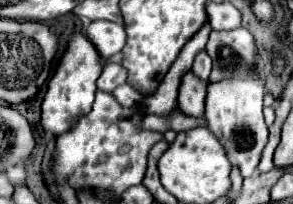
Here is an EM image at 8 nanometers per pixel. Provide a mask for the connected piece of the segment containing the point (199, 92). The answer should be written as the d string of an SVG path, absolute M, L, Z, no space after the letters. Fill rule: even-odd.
M191 70L183 74L181 84L179 84L179 96L177 96L177 106L189 114L189 116L203 116L205 110L205 92L207 92L207 82L199 80Z

